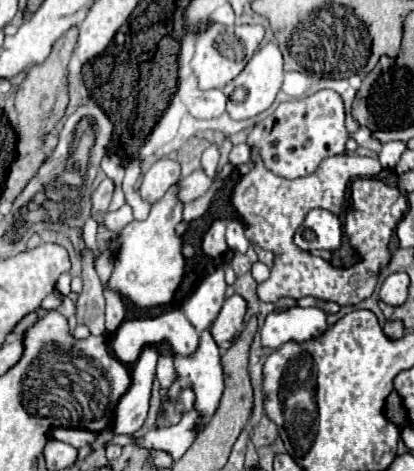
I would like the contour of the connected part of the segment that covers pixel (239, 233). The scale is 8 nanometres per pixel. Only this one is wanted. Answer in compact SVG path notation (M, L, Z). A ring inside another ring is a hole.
M230 220L230 222L228 222L226 240L228 240L228 246L230 246L234 252L240 252L240 254L246 254L248 246L250 246L248 238L244 236L244 226L242 226L238 220Z

